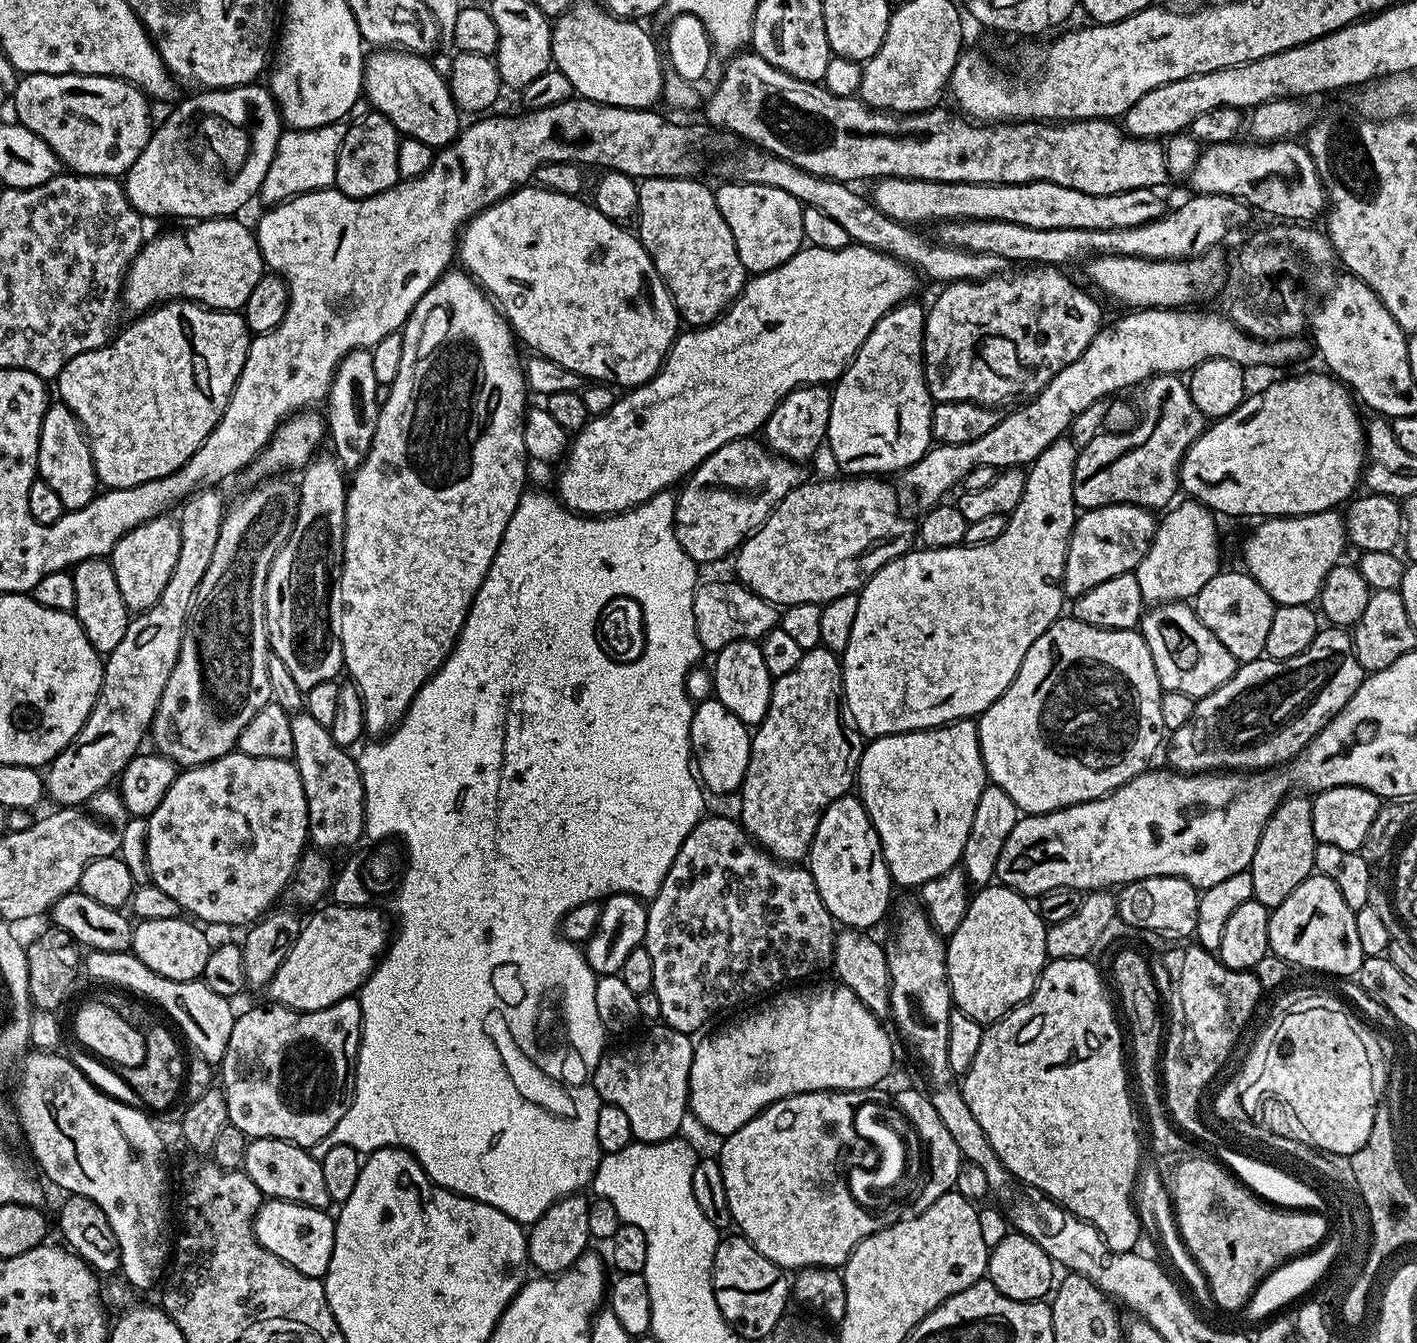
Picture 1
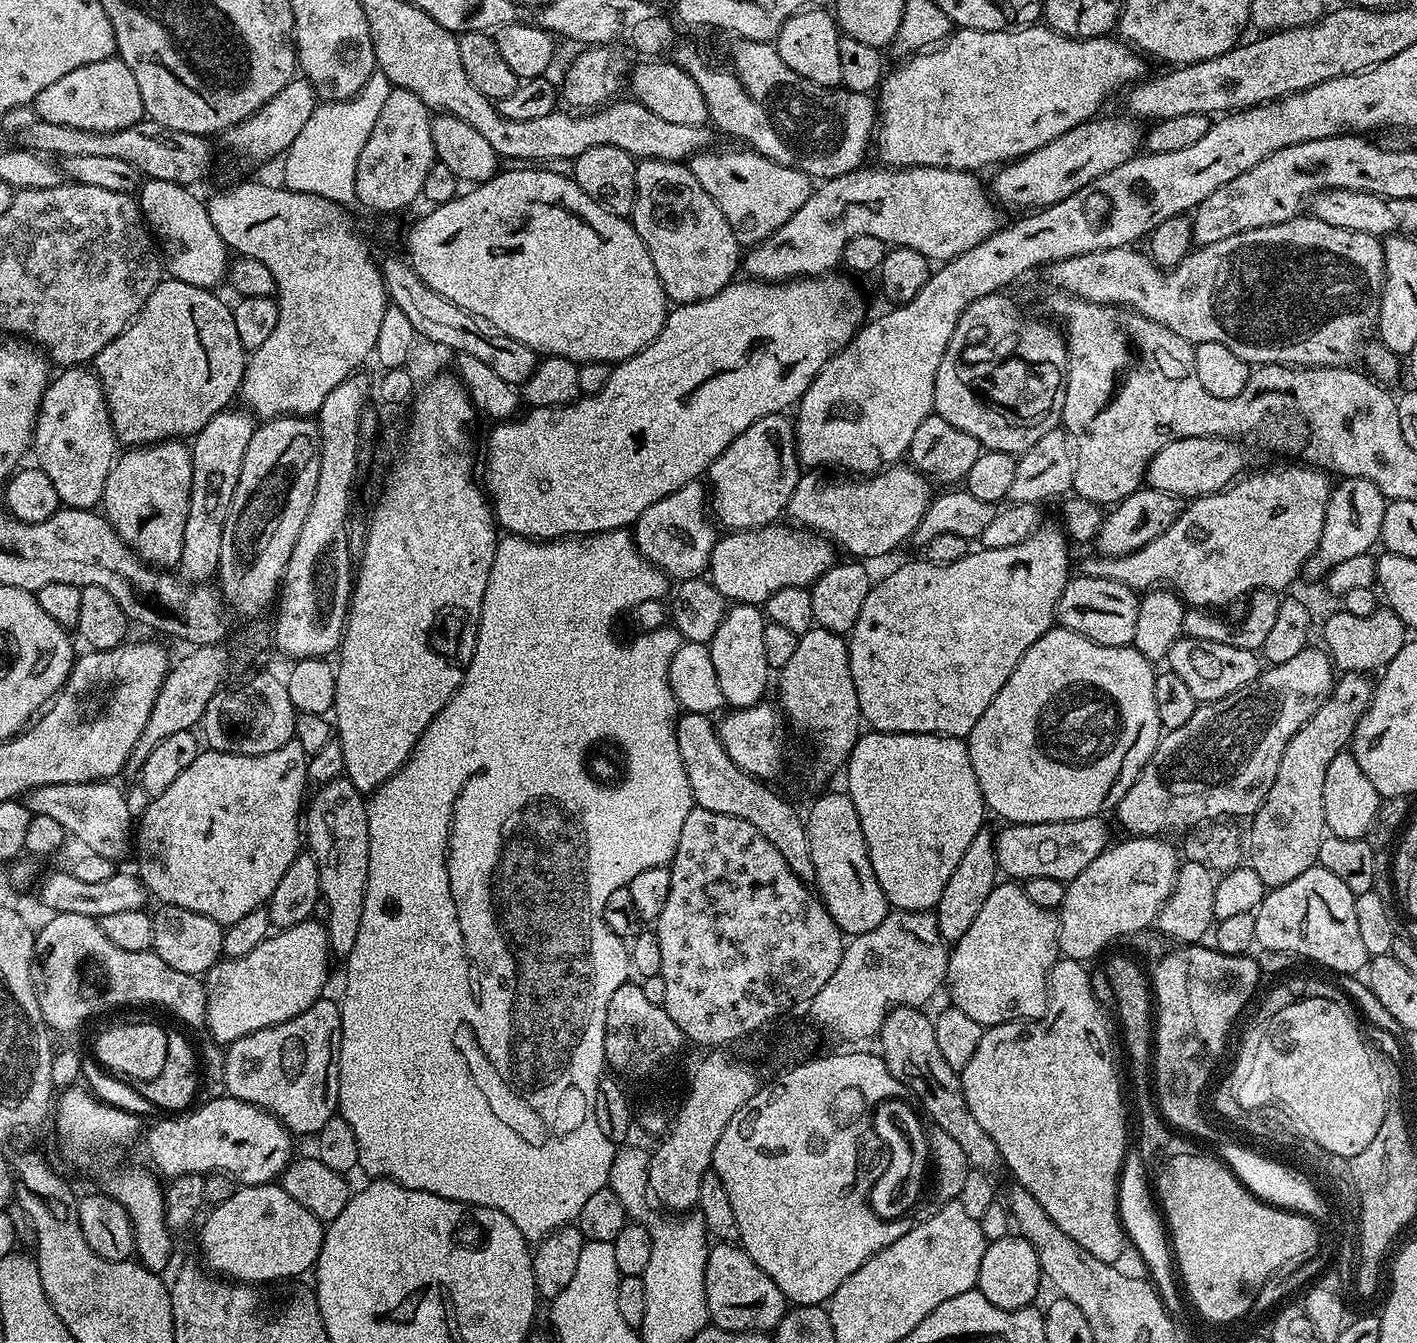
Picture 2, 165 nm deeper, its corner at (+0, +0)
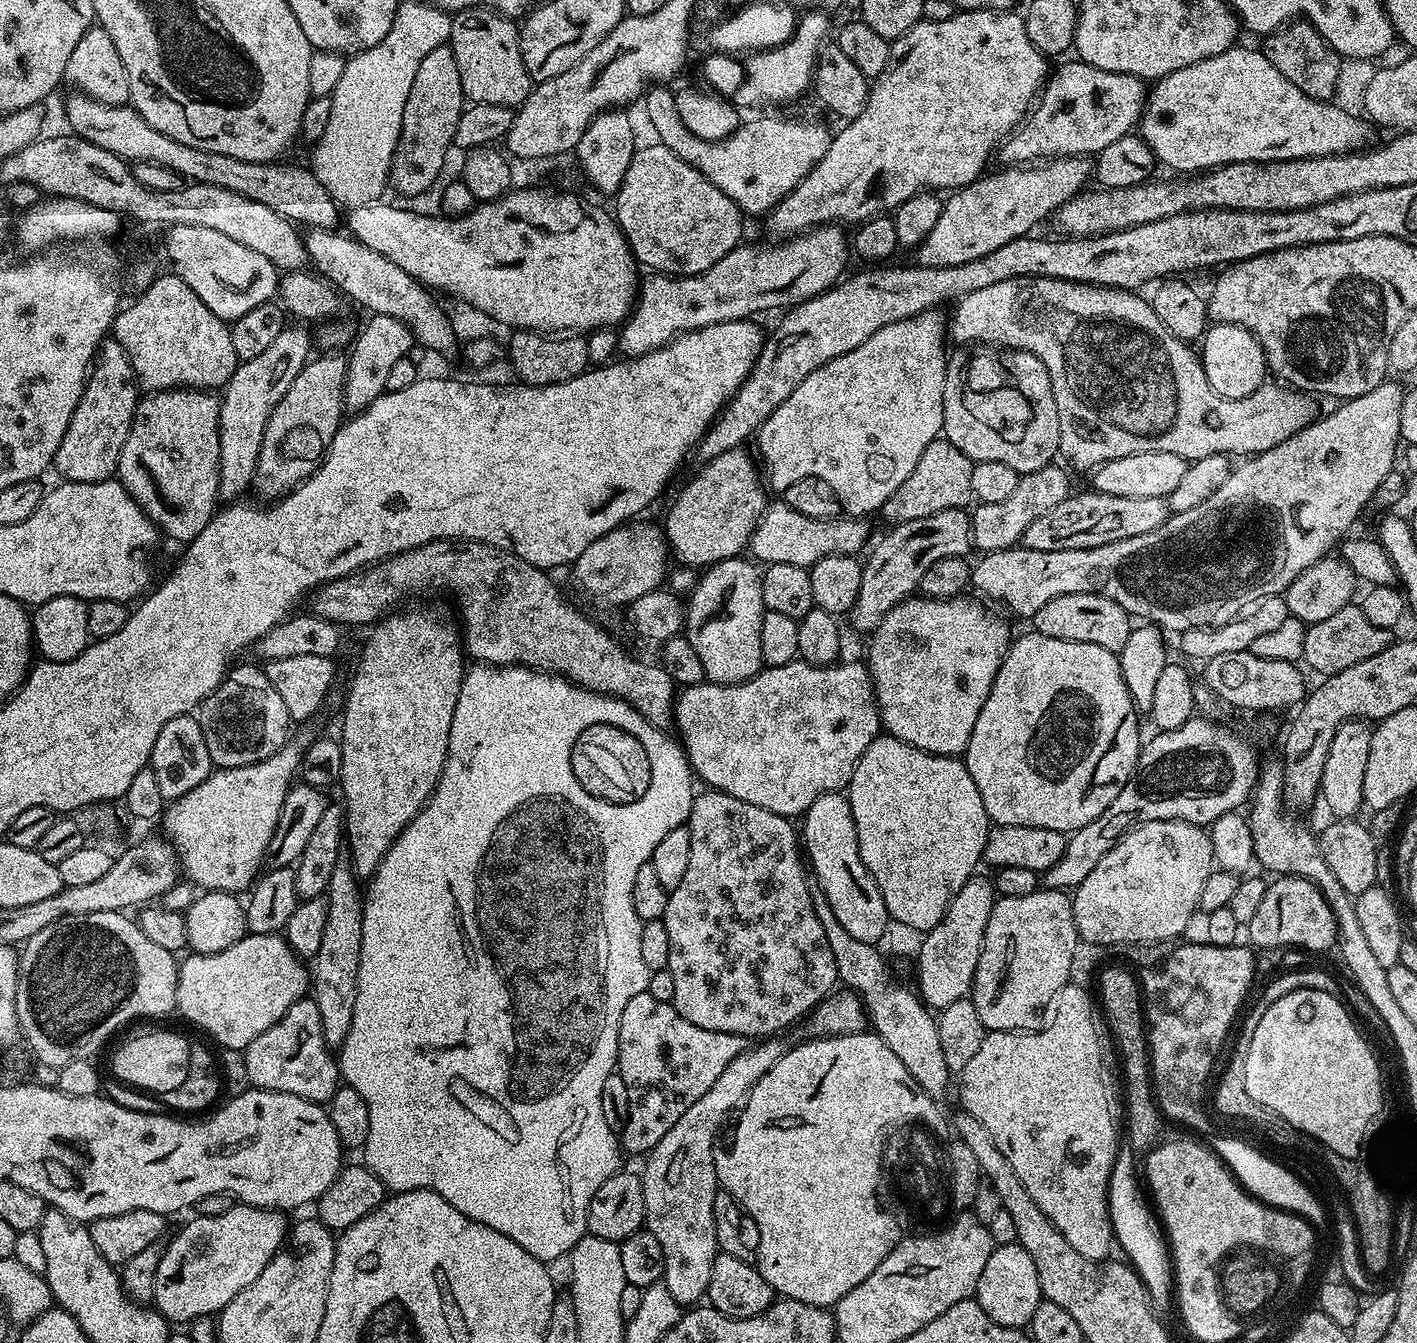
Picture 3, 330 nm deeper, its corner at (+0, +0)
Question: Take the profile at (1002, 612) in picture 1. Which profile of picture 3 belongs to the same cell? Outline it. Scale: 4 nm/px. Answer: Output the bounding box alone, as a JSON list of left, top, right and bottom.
[866,594,1014,757]

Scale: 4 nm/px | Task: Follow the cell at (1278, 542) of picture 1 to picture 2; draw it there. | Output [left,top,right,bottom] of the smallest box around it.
[1305,479,1387,576]

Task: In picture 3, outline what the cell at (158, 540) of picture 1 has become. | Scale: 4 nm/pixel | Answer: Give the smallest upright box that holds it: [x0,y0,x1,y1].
[116,388,220,542]

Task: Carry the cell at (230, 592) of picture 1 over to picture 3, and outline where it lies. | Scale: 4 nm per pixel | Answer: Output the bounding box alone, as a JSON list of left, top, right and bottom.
[254,354,348,502]

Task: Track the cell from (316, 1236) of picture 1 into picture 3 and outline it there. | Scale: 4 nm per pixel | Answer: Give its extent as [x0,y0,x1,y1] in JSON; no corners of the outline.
[152,1202,290,1326]

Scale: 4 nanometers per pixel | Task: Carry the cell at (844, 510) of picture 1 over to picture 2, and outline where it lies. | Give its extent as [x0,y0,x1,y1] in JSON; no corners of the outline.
[707,522,837,606]

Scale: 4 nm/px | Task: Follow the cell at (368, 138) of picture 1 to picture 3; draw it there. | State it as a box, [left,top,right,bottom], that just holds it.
[391,47,466,196]

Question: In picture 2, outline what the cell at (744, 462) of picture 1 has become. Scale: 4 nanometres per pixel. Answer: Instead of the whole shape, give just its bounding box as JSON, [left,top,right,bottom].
[634,480,718,581]

